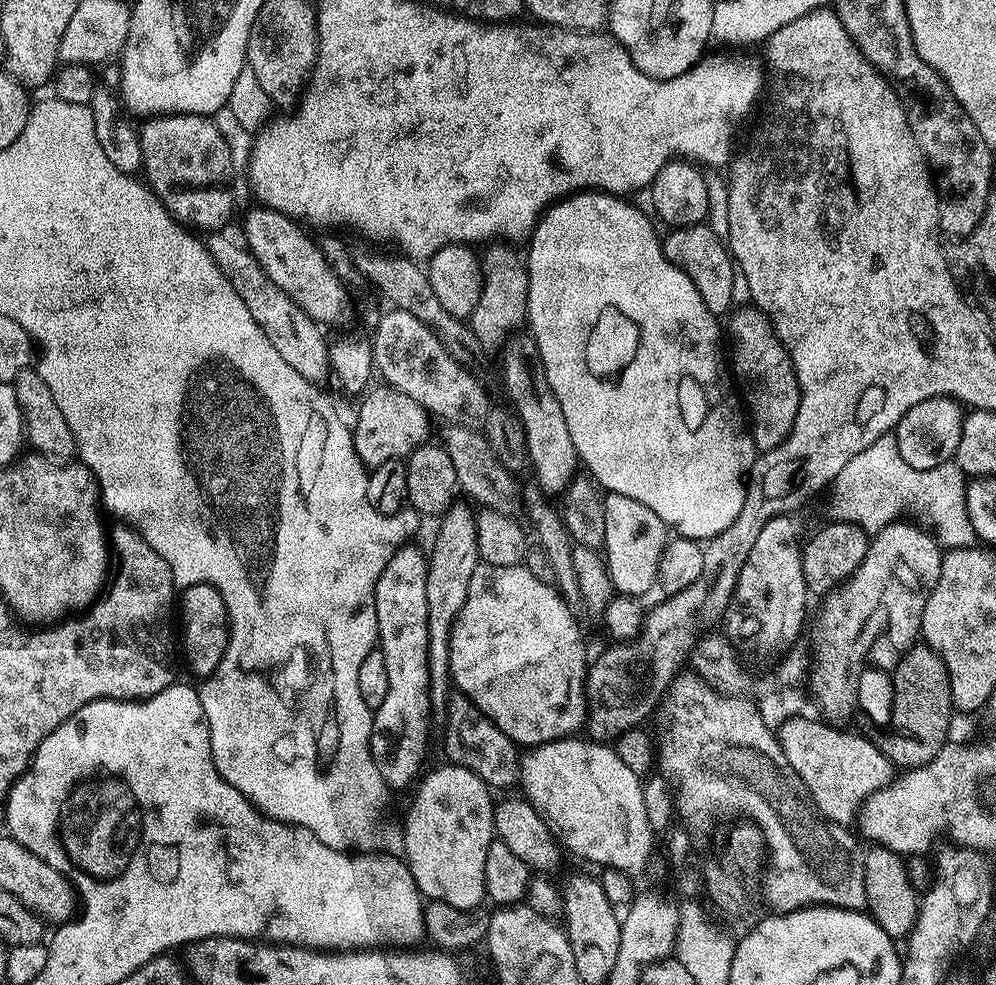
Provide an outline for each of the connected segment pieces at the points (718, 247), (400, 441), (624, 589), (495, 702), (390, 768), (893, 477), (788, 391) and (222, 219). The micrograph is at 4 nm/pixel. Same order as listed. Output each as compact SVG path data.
M707 223L672 228L669 233L662 240L666 258L670 258L670 262L682 269L690 282L694 282L698 294L702 294L702 302L706 302L713 316L723 317L723 312L727 313L734 304L734 274L738 270L729 245L722 239L721 233Z
M393 386L383 387L373 387L359 401L361 402L360 413L356 416L352 433L352 441L356 446L358 458L369 469L374 469L387 460L406 458L419 444L429 439L428 409L410 394L404 394Z
M608 492L604 496L604 513L606 514L606 534L602 545L602 555L608 561L608 573L612 578L612 584L617 593L625 596L643 597L643 592L648 592L652 588L652 583L657 583L660 574L660 560L664 556L664 547L670 539L670 529L668 525L650 510L650 506L642 506L634 498L626 498L626 494Z
M524 564L480 566L452 627L453 685L466 693L518 746L551 745L579 733L576 731L579 728L581 731L585 723L588 714L585 680L590 656L584 653L584 636L572 610L573 605L553 585L540 581Z
M401 546L386 562L376 583L376 617L378 626L379 651L386 658L386 670L390 677L390 691L386 702L375 708L372 714L372 733L370 734L370 754L378 774L391 789L404 788L412 779L415 781L425 767L424 755L428 752L428 719L434 716L430 702L430 666L428 665L428 607L426 606L426 582L428 581L429 557L420 548Z
M895 435L880 436L878 442L866 446L862 454L850 458L836 475L836 513L842 520L849 520L869 534L883 530L888 524L901 519L907 508L921 512L934 529L945 549L967 548L977 543L978 537L968 517L966 506L966 477L951 463L939 468L918 470L902 458Z
M740 306L740 309L737 307L731 313L732 336L736 341L732 344L730 368L734 376L736 371L736 376L740 379L739 391L750 417L752 441L756 443L760 452L768 452L792 433L794 418L798 414L800 387L790 354L784 349L784 343L776 336L776 329L772 327L767 312L761 311L756 306L744 307L748 306Z
M153 116L143 121L144 129L138 132L138 147L142 157L143 175L148 175L147 187L155 192L168 212L189 229L204 228L205 233L227 229L236 192L232 189L232 159L226 138L218 130L215 119L207 116Z

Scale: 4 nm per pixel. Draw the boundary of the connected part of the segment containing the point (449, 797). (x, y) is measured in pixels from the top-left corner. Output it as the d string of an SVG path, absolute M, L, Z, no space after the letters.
M444 762L441 768L433 772L425 771L419 781L420 789L408 808L408 817L404 820L403 859L416 883L421 897L428 900L441 900L455 908L476 910L485 903L484 875L486 874L486 854L494 839L492 809L494 796L483 778L460 764Z

